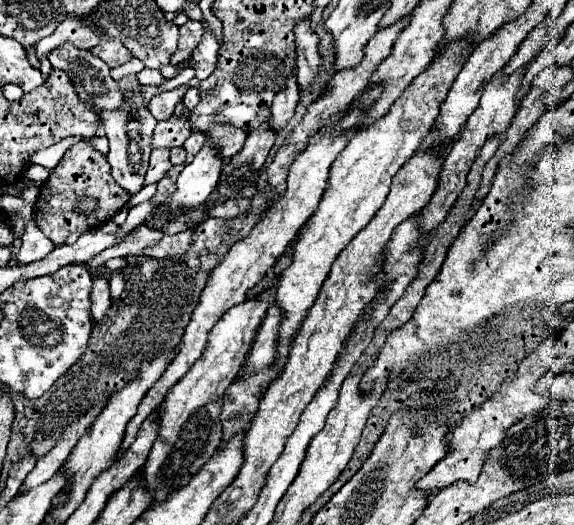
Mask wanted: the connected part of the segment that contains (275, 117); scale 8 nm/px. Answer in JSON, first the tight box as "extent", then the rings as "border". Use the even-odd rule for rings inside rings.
{"extent":[271,74,299,130],"border":[[[295,74],[289,76],[289,80],[285,82],[285,88],[277,92],[275,100],[273,100],[273,108],[271,108],[271,124],[275,130],[279,130],[281,126],[285,126],[295,112],[299,100],[299,84]]]}

